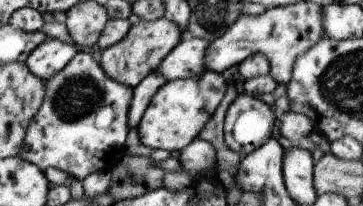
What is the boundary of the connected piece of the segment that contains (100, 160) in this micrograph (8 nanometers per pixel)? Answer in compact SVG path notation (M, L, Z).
M90 50L77 51L59 72L44 81L43 100L26 128L17 156L34 164L41 172L53 166L77 180L83 180L92 172L110 170L125 155L123 142L128 132L127 113L131 95L132 88L111 80L90 57Z

